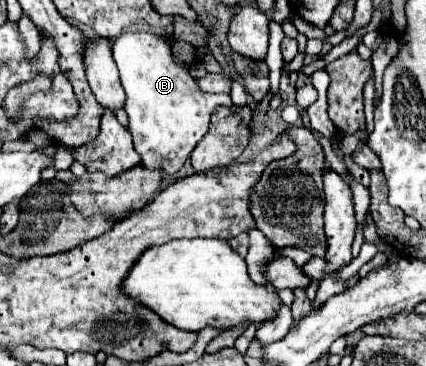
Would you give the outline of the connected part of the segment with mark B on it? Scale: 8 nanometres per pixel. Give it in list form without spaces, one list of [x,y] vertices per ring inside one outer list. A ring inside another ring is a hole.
[[[144,31],[122,33],[112,45],[112,53],[114,53],[114,61],[120,69],[122,87],[126,91],[124,111],[128,113],[128,129],[130,129],[132,139],[134,139],[134,149],[142,157],[142,165],[146,169],[162,169],[168,175],[176,173],[184,165],[184,161],[188,159],[192,149],[198,145],[198,141],[204,137],[204,133],[208,133],[210,115],[214,113],[214,109],[234,105],[230,95],[226,95],[226,93],[222,93],[222,95],[204,93],[198,87],[198,83],[190,77],[188,69],[174,63],[170,39],[164,35],[144,33]]]

